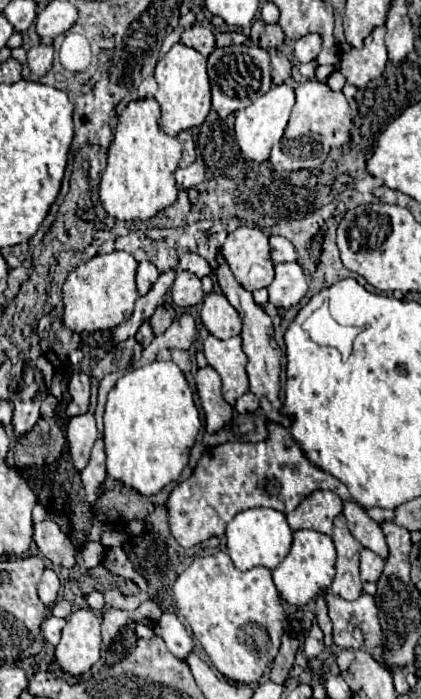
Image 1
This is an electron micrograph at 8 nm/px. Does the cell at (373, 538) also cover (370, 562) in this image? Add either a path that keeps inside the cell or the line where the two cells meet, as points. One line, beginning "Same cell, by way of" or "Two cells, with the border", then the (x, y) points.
Two cells, with the border (364, 548), (374, 551), (375, 553), (377, 553), (377, 555), (380, 555), (384, 560), (386, 560)

